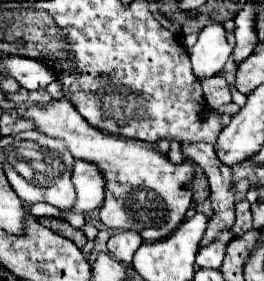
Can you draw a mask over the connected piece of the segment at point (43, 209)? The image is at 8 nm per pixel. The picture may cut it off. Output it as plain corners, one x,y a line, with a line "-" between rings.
45,202
31,204
31,206
29,206
29,212
31,212
35,218
41,218
41,216
59,216
59,214
63,214
61,210
53,208
53,206
45,204

